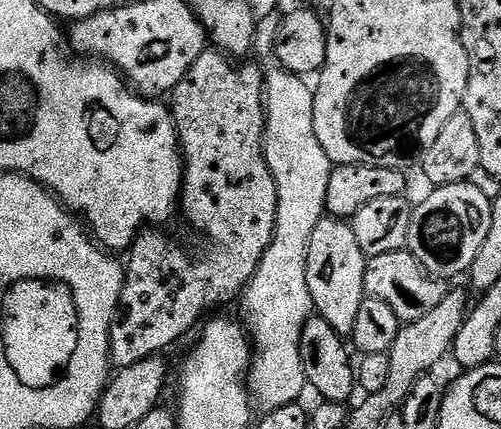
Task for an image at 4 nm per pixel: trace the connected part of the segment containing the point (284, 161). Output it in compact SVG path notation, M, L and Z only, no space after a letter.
M260 17L256 21L253 54L264 79L264 106L267 109L266 132L264 134L263 151L269 164L269 172L273 172L273 180L277 184L277 224L273 232L273 240L269 248L265 248L265 256L261 256L261 264L257 264L257 272L253 272L251 284L243 291L243 314L246 329L253 343L253 357L249 371L249 394L255 397L260 411L276 410L285 404L293 404L302 399L303 390L308 389L305 376L305 364L301 362L301 332L303 325L313 316L315 305L309 296L309 280L307 279L307 261L309 260L309 239L313 236L313 228L327 214L327 193L329 192L329 176L333 163L321 148L313 128L312 85L300 75L289 73L277 56L277 36L280 34L282 19Z

